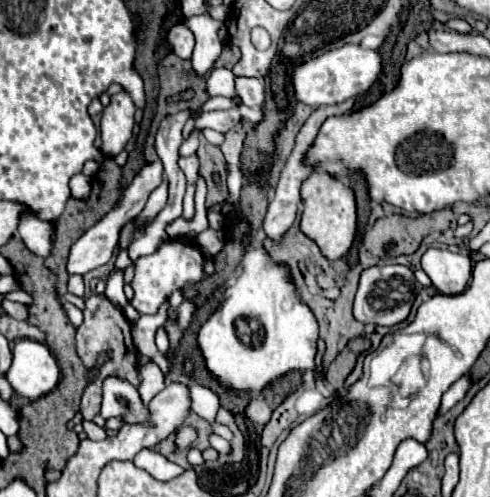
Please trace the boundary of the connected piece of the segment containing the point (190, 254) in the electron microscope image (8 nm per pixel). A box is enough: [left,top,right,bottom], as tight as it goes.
[131,239,206,315]

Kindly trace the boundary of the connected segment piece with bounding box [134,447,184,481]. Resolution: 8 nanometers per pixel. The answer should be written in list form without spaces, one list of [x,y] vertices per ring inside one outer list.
[[[148,447],[138,451],[138,455],[134,457],[134,465],[138,469],[150,473],[156,481],[170,481],[170,479],[178,477],[184,471],[180,465],[168,461],[164,455],[160,455],[158,451],[148,449]]]

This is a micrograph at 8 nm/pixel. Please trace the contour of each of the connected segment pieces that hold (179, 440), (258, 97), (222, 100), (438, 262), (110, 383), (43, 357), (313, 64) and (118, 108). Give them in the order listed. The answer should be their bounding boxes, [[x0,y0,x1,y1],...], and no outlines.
[[176,427,196,451],[234,77,264,107],[202,97,232,111],[420,247,472,295],[102,375,146,423],[4,339,60,397],[292,45,382,107],[102,91,134,157]]

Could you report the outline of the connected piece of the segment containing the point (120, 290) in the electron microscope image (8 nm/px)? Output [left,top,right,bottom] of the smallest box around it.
[105,272,127,308]

